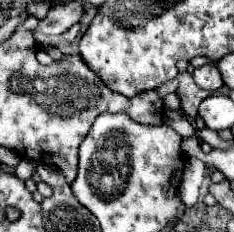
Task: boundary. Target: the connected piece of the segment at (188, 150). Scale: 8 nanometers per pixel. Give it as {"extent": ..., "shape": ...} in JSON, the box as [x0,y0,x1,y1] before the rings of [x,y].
{"extent":[181,136,201,158],"shape":[[[192,136],[184,139],[181,142],[181,150],[185,152],[185,156],[197,156],[197,158],[201,158],[201,148],[199,148],[199,141],[196,136]]]}

